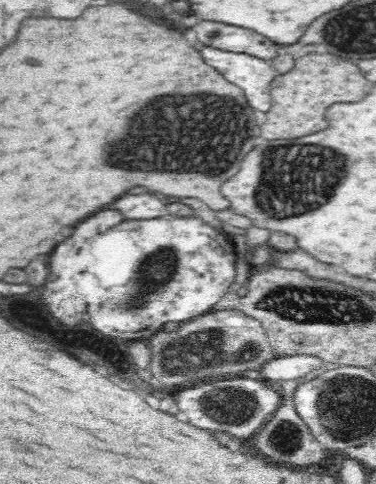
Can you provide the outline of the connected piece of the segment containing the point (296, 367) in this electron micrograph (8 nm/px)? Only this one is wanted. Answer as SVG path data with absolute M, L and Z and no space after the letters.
M288 355L268 361L260 369L262 379L282 382L284 380L304 380L311 376L314 369L320 367L322 361L313 355Z

